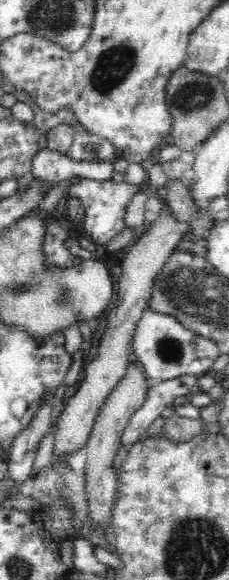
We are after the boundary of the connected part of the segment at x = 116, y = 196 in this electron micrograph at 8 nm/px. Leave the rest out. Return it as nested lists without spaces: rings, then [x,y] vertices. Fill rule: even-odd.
[[[76,177],[75,181],[71,181],[62,197],[65,197],[65,199],[78,198],[82,208],[84,208],[84,220],[81,223],[82,229],[84,229],[82,234],[101,247],[127,226],[125,222],[126,206],[138,191],[140,191],[139,186],[124,181],[116,183],[111,179],[94,181],[84,177]]]

